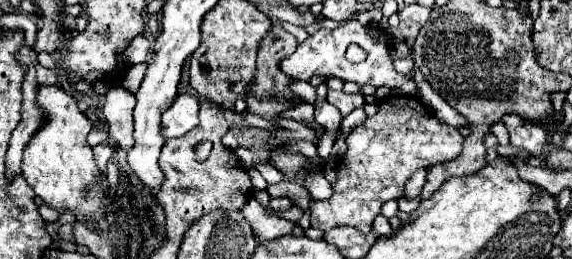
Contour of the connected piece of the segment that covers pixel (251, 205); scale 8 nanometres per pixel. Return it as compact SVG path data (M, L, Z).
M249 198L245 202L245 206L241 208L243 216L251 222L253 230L255 230L255 238L261 242L261 240L273 240L277 236L285 236L289 234L297 224L295 222L289 222L289 220L283 220L279 216L269 216L263 206L259 206L259 202L255 198Z

